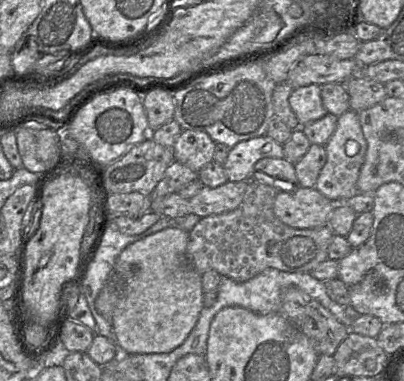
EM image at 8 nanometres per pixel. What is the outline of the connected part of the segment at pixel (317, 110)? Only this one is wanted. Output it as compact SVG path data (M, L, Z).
M310 84L292 90L289 104L300 127L322 118L328 112L322 103L321 86Z

